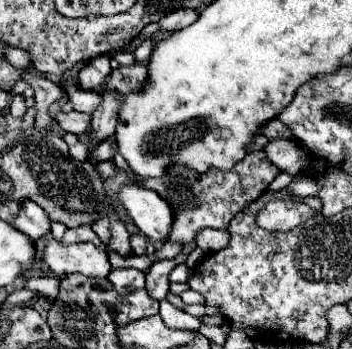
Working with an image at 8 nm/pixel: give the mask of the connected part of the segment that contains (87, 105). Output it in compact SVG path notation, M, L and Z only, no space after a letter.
M66 83L64 87L66 87L66 91L68 91L70 101L74 103L74 111L80 111L80 113L88 113L88 115L92 115L94 109L96 109L96 105L100 105L100 101L104 99L102 93L76 89L74 83Z

